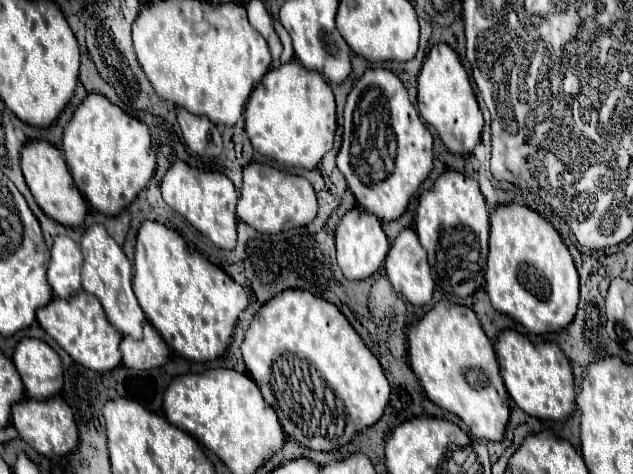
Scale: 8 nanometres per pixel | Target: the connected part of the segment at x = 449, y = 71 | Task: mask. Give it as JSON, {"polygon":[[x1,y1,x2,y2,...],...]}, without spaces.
{"polygon":[[434,44,424,60,424,66,418,74,418,110,420,116,436,128,450,152,470,154,480,140,484,118,472,92,468,72,448,44]]}

